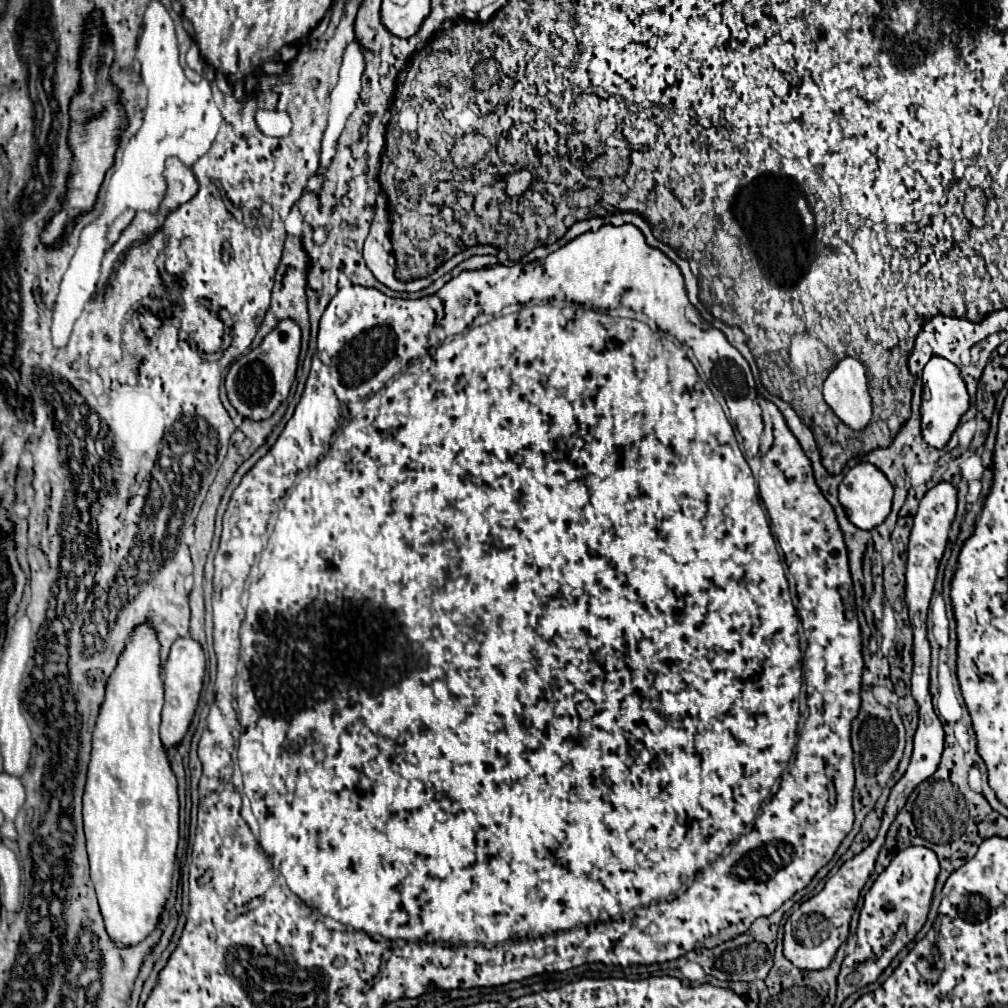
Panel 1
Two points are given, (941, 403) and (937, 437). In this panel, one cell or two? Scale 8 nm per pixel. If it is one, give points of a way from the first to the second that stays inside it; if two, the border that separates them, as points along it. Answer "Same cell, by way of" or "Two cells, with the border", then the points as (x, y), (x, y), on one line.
Same cell, by way of (941, 420)

